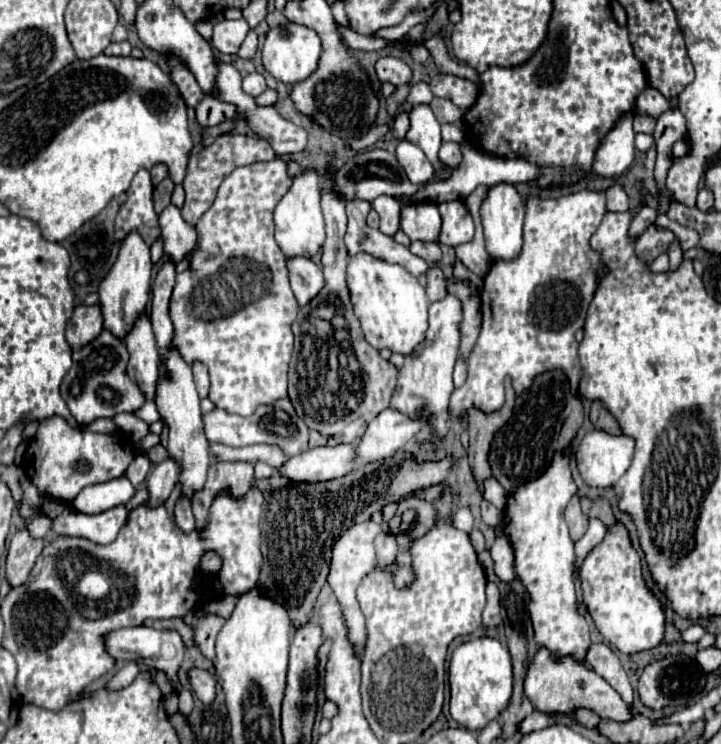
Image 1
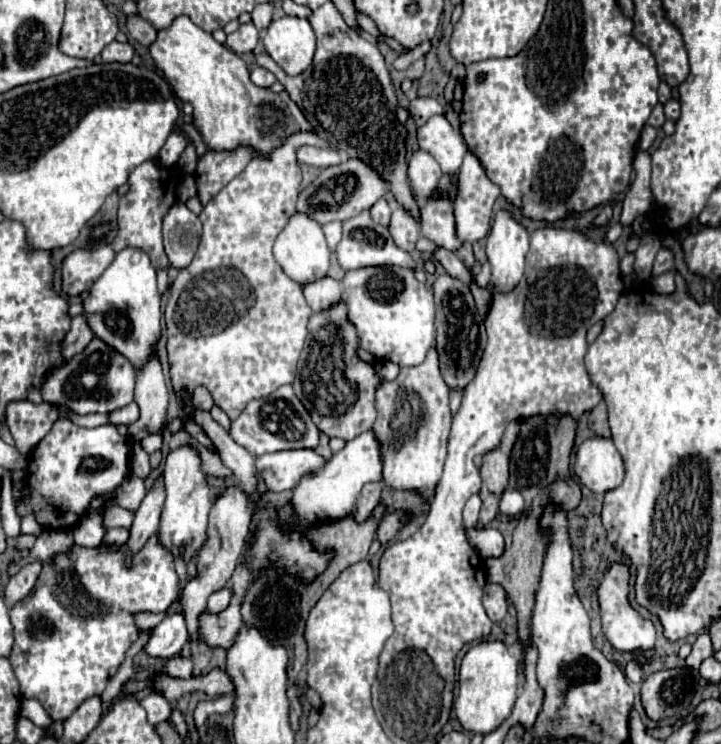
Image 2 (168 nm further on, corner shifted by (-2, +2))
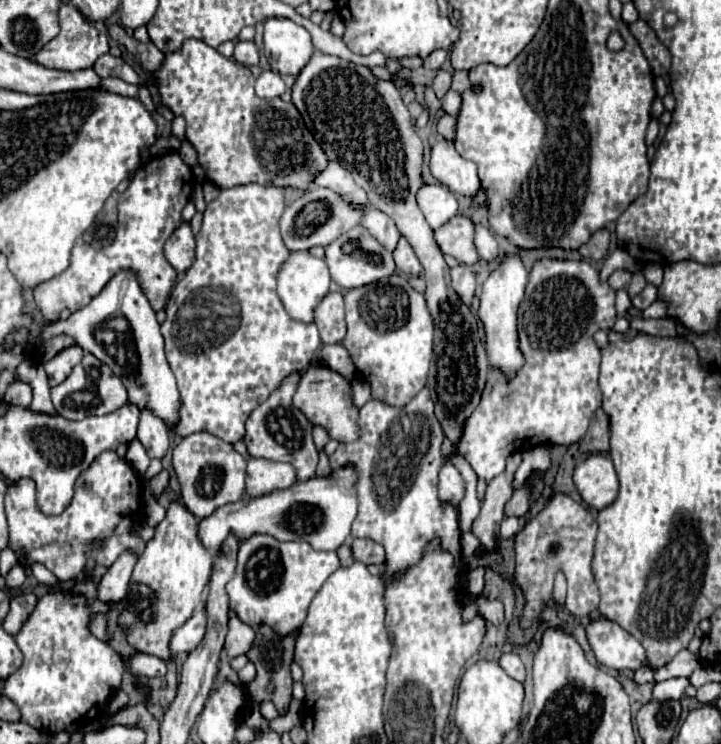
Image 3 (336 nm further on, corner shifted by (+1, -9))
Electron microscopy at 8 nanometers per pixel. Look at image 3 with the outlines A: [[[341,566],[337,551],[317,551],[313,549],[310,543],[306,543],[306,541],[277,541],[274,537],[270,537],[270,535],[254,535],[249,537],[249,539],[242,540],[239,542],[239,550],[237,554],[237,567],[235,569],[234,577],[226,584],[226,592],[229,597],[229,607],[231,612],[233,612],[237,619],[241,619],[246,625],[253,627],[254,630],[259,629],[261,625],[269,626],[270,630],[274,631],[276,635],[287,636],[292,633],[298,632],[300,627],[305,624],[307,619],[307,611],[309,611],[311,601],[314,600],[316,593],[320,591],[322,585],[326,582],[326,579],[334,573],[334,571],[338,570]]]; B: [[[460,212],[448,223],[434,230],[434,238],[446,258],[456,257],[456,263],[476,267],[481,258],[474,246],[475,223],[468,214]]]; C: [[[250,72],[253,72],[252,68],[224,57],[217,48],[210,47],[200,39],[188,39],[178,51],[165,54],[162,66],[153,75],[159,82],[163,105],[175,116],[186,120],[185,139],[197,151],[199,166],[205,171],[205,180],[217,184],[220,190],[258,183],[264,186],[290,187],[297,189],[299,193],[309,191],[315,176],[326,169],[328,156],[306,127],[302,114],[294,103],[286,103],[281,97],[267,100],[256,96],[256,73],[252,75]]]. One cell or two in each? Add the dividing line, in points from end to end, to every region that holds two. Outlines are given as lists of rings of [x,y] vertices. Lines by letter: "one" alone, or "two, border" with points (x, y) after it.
A: one
B: one
C: one

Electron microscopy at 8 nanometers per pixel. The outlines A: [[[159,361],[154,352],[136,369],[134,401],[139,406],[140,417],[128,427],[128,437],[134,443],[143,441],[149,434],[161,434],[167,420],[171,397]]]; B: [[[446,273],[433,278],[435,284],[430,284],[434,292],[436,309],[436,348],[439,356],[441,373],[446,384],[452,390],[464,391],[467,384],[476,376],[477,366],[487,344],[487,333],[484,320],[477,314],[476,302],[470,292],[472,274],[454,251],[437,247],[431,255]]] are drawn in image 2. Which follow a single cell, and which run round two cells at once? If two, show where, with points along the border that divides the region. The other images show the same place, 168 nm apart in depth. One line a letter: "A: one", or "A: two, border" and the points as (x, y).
A: one
B: two, border (445, 273), (457, 278), (469, 285)

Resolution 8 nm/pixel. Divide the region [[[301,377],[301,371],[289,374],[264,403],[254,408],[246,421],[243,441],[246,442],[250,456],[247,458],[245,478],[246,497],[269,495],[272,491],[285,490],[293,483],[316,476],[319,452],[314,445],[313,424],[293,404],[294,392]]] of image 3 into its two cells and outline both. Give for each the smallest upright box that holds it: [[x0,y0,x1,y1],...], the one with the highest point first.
[[243,371,319,482],[246,458,297,497]]

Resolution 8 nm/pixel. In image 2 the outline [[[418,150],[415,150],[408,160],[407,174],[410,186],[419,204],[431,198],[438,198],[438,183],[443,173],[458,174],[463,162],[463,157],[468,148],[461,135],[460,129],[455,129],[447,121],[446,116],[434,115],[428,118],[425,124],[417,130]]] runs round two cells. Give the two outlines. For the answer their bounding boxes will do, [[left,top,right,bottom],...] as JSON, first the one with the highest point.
[[417,115,468,174],[407,150,444,204]]

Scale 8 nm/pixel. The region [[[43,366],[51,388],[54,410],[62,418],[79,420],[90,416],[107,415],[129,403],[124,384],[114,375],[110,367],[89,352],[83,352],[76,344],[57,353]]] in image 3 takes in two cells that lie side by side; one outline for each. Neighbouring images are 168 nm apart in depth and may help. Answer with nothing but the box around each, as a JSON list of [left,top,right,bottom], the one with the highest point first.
[[43,344,84,388],[51,352,129,420]]

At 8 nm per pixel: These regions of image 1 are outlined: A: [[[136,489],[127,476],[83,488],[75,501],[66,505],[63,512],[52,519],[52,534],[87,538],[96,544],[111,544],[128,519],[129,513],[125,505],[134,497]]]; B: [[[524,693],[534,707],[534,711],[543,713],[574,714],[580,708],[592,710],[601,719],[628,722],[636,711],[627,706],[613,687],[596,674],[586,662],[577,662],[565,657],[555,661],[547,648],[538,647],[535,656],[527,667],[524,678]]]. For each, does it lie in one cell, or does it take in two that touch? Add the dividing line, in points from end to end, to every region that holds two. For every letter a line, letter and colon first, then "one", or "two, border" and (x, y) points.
A: two, border (69, 505), (82, 513), (90, 514), (99, 513), (116, 505), (124, 505)
B: one

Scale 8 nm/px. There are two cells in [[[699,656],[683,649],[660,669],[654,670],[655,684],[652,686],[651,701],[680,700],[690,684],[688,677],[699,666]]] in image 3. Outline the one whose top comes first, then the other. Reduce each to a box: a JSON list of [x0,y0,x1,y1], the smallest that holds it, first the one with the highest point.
[[654,649,699,682],[651,678,690,703]]

